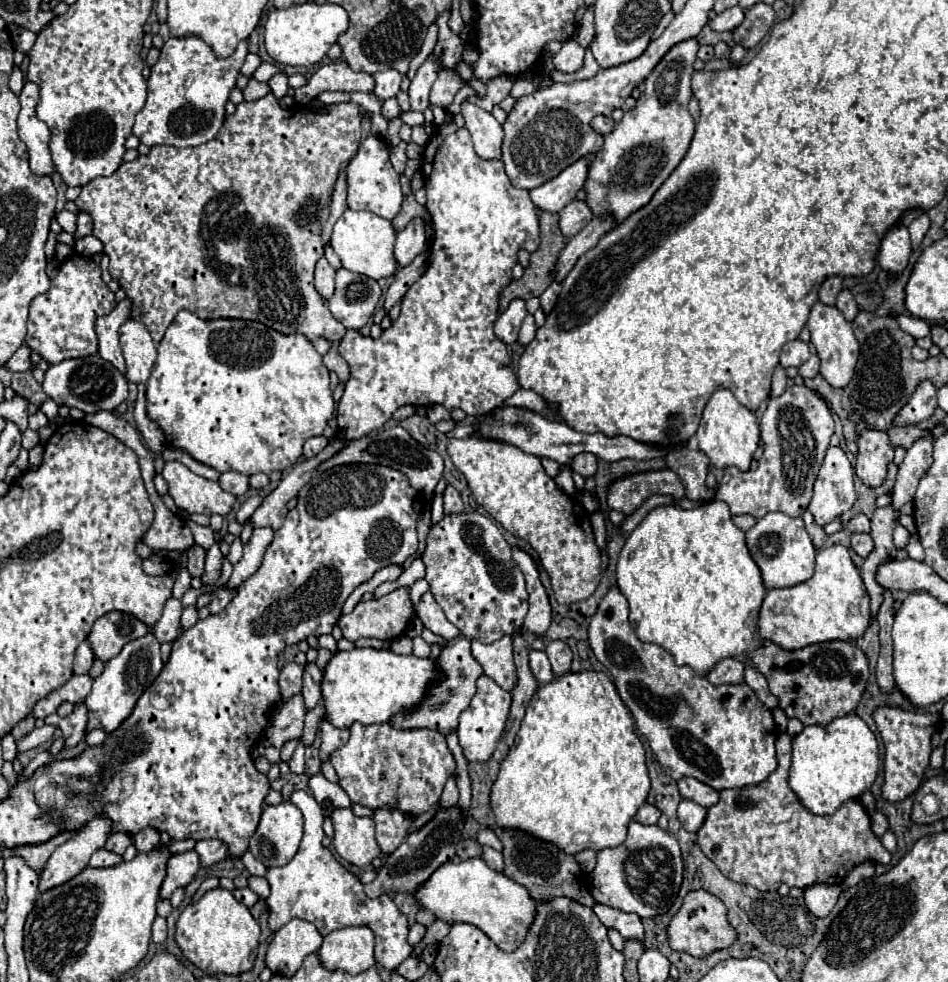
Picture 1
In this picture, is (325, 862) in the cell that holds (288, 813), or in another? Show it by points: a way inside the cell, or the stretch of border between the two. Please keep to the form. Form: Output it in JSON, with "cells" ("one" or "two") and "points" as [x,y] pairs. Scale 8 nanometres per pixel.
{"cells":"two","points":[[290,861],[299,849],[304,832],[303,813],[300,813],[299,808],[290,801]]}

